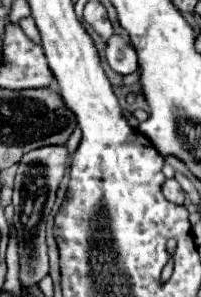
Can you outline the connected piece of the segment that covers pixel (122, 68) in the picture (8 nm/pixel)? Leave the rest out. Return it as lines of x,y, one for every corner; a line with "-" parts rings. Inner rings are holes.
113,35
107,43
107,53
105,53
109,65
113,67
113,71
121,73
121,75
129,75
139,67
137,61
137,53
135,49
131,49
121,37

